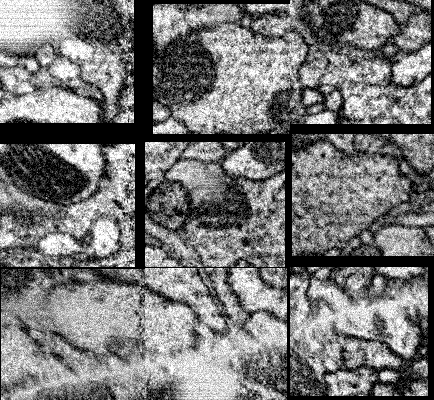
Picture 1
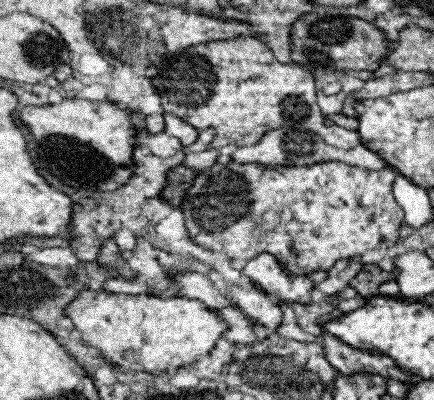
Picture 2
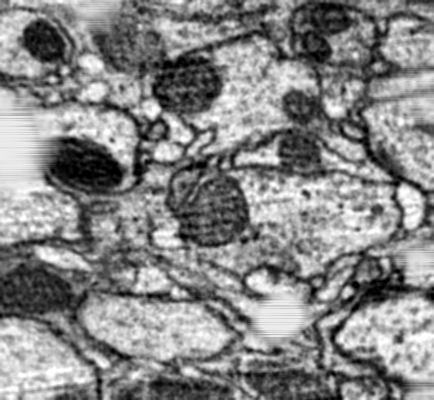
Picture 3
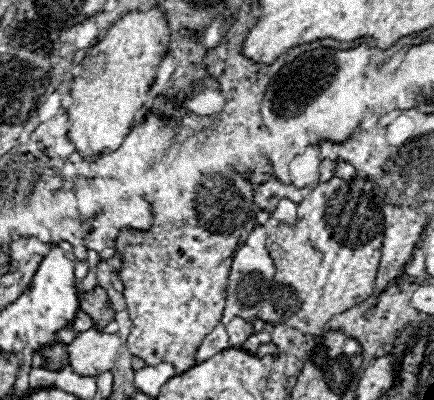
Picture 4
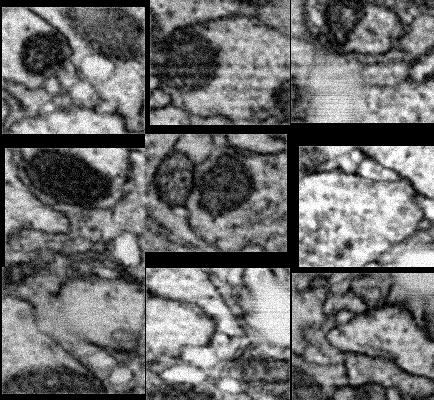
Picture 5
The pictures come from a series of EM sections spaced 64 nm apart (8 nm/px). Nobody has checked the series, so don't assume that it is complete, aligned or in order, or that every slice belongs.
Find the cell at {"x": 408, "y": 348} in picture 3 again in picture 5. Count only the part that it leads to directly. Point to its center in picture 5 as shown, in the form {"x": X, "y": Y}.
{"x": 390, "y": 333}

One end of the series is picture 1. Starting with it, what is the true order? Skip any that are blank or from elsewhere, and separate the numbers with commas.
1, 5, 4, 2, 3

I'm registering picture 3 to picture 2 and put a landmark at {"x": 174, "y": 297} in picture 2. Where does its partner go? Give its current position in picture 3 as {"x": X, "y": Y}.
{"x": 176, "y": 295}

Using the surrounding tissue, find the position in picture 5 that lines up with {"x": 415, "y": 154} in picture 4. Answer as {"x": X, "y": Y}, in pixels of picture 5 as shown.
{"x": 112, "y": 44}

